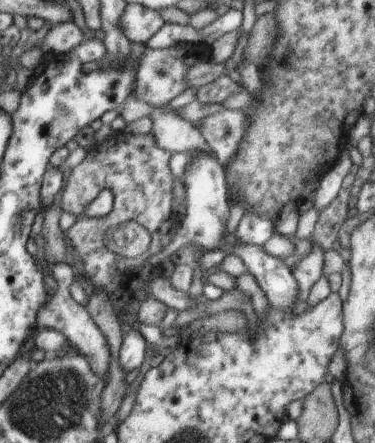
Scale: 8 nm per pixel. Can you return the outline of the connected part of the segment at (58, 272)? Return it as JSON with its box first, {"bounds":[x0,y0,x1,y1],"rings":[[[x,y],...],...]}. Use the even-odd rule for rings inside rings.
{"bounds":[38,262,110,384],"rings":[[[56,262],[47,264],[47,267],[53,271],[53,277],[56,279],[58,290],[51,294],[49,303],[46,303],[38,315],[38,321],[41,327],[53,328],[60,331],[69,341],[69,345],[78,352],[81,352],[89,360],[92,367],[92,373],[95,372],[101,376],[107,384],[106,377],[110,364],[110,353],[108,350],[107,340],[103,337],[101,331],[95,322],[91,319],[89,312],[81,304],[75,302],[69,293],[69,287],[74,282],[73,270],[70,262]]]}

